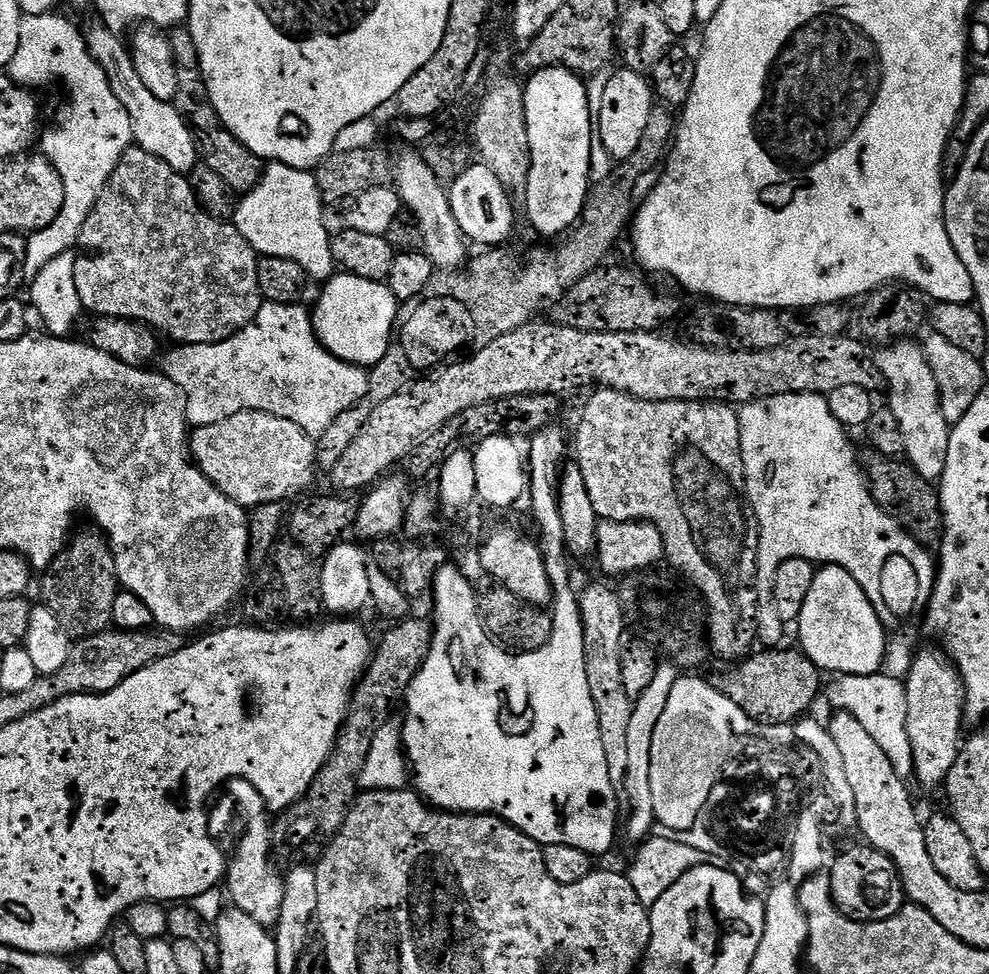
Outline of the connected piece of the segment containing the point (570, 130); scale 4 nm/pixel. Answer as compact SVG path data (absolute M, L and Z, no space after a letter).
M546 67L531 73L525 81L527 134L530 139L531 168L524 195L526 212L535 230L550 238L565 235L583 215L585 198L592 182L590 164L592 144L594 148L594 112L588 97L587 83L577 74L564 67Z

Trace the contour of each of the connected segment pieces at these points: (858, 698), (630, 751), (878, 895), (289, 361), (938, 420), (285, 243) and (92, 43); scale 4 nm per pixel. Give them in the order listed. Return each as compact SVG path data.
M841 676L833 679L833 684L826 688L826 697L833 709L849 712L862 722L865 730L870 730L870 738L882 746L886 758L894 766L899 776L908 778L913 775L912 751L906 734L906 694L903 683L892 676Z
M660 662L656 665L656 673L646 690L634 701L630 714L630 727L626 737L627 761L626 778L622 785L622 800L628 803L628 817L623 817L622 832L635 842L643 842L652 835L656 824L654 814L654 794L650 794L650 745L654 742L654 726L658 726L658 718L662 718L662 710L666 710L666 702L670 698L670 690L674 690L674 682L678 679L677 665L671 662Z
M859 842L848 848L827 869L828 888L832 891L832 901L836 909L846 918L857 920L859 924L882 922L894 918L906 907L904 887L896 872L894 862L882 854L882 850L871 848L867 842Z
M265 302L261 304L255 318L238 334L231 336L230 339L223 340L217 344L185 344L183 346L176 346L173 347L173 352L165 354L164 368L162 367L163 375L172 379L179 386L181 392L184 393L184 409L188 415L189 425L201 428L202 426L210 426L214 422L226 422L226 418L230 418L234 414L265 412L266 414L274 414L278 418L286 418L290 422L294 422L294 426L298 426L306 435L315 438L322 434L322 430L326 430L326 426L330 426L330 422L334 422L334 418L338 418L338 414L342 414L342 410L350 410L350 406L354 406L354 402L358 402L358 398L362 398L362 394L366 394L368 389L368 372L358 364L348 364L344 360L339 360L337 356L330 354L320 345L320 339L316 336L316 329L312 326L312 312L309 309L304 309L304 307L303 303L269 304Z
M911 339L893 343L891 346L884 346L875 353L874 359L878 370L884 375L886 392L889 392L887 407L891 408L894 417L901 427L902 442L906 460L912 465L914 471L924 480L931 482L939 481L946 466L946 450L950 446L950 425L946 422L944 415L940 413L940 395L938 394L938 382L934 382L934 372L930 370L930 364L924 357L924 349L919 343Z
M272 162L263 169L260 184L239 197L234 223L260 256L290 258L313 281L327 282L334 275L336 260L332 256L332 237L324 225L325 207L311 171Z
M106 27L87 29L86 39L88 41L88 53L96 59L102 66L106 78L110 82L110 90L122 102L126 114L130 114L132 123L133 141L142 149L166 162L170 170L191 174L198 166L198 145L196 138L192 134L191 128L182 118L180 111L176 109L175 103L154 98L150 90L146 90L146 85L142 83L142 78L138 75L138 70L134 70L132 53L129 45L124 44L117 33Z

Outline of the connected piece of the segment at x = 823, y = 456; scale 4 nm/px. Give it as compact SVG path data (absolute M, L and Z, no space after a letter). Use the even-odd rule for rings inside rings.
M791 392L785 396L769 396L763 401L763 404L764 416L747 416L747 414L744 414L740 417L740 453L742 454L742 466L744 467L744 491L748 507L752 515L755 516L756 524L760 528L760 545L756 555L756 591L760 594L758 640L761 645L776 646L783 641L780 639L783 638L784 632L786 632L785 625L781 624L778 618L778 610L772 601L774 574L778 572L778 566L782 566L782 562L786 562L790 558L802 558L803 560L811 560L817 566L827 566L834 560L844 560L844 564L852 564L852 568L860 568L862 590L871 598L872 604L880 604L882 566L886 566L886 562L890 558L904 553L904 536L906 534L906 538L910 538L912 535L895 517L885 513L871 496L871 490L868 489L868 483L865 480L865 473L861 471L857 449L852 449L852 444L848 441L849 433L844 425L837 422L834 414L830 414L827 395L819 392Z

